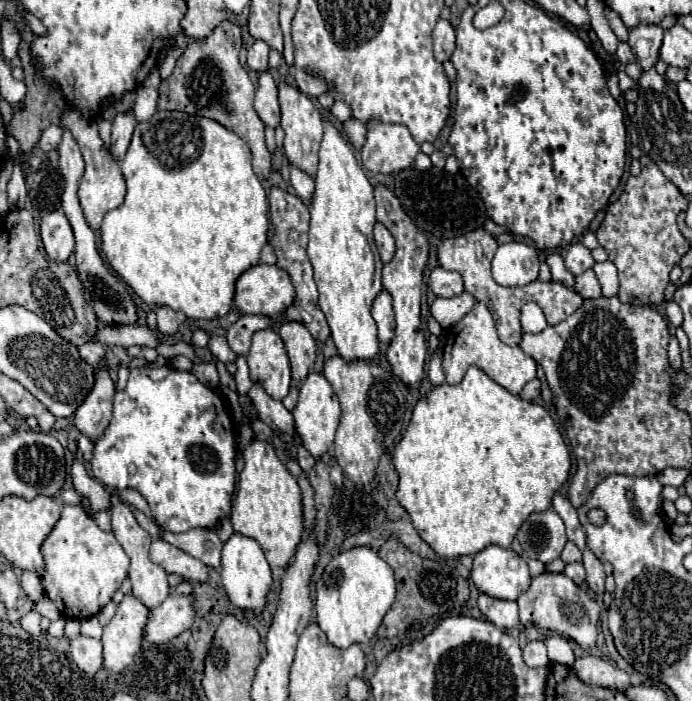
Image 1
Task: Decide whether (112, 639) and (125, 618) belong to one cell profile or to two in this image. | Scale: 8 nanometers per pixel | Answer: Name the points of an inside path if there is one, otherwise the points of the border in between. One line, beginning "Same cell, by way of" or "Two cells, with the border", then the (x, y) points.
Same cell, by way of (116, 628)

